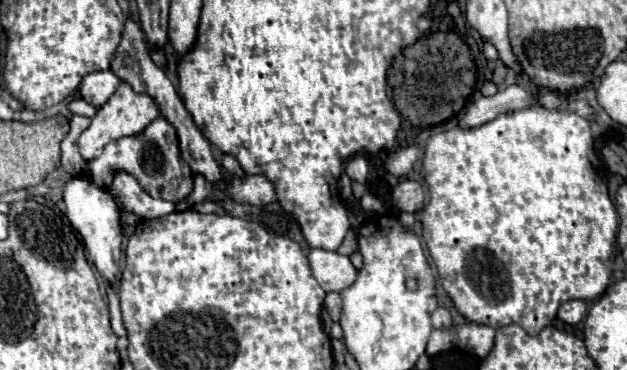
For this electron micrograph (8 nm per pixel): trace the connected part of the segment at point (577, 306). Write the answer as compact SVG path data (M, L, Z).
M571 300L571 302L563 302L563 304L559 306L557 318L559 318L561 322L565 322L565 324L575 326L575 324L579 324L579 322L583 320L585 312L587 312L587 304L585 304L585 302L581 302L581 300Z

